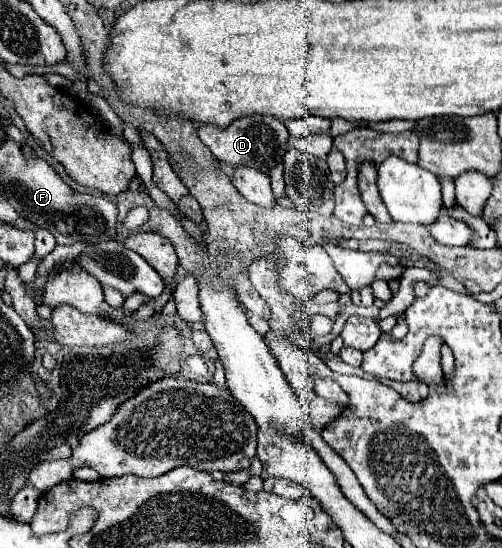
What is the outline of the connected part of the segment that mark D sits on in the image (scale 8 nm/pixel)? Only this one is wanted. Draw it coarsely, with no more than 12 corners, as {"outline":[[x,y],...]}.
{"outline":[[274,116],[206,124],[198,136],[220,162],[268,172],[286,126]]}

